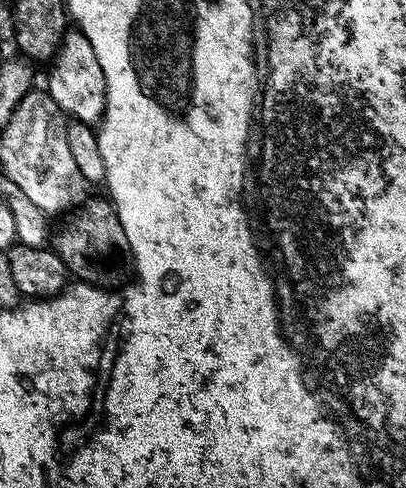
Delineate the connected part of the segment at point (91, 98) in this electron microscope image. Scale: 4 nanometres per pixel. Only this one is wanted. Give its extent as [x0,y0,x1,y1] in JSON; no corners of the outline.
[45,28,107,127]

